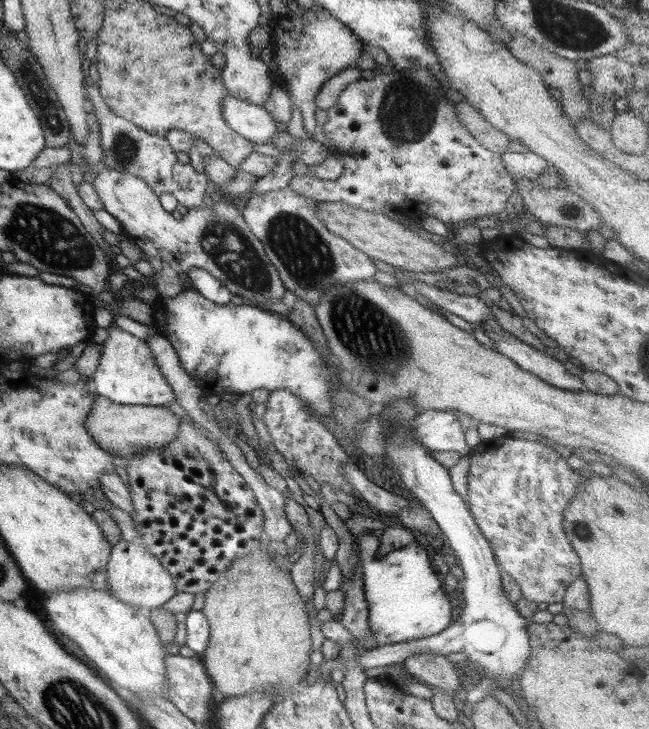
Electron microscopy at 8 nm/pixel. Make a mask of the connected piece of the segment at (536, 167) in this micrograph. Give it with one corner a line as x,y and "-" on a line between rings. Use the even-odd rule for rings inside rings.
518,150
501,154
504,166
511,176
537,179
540,174
550,170
548,161
533,152
518,153

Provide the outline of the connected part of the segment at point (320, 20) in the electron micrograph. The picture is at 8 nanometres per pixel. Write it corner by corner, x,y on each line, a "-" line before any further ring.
318,6
316,11
292,7
286,15
280,15
278,19
270,24
271,38
273,43
271,49
276,56
279,76
275,79
282,87
289,92
292,104
303,114
303,125
309,133
309,136
316,136
318,122
314,116
316,112
316,95
322,88
322,85
332,78
337,72
348,67
356,66
358,57
363,49
363,42
359,36
356,36
344,23
341,23
333,14
326,11
324,7

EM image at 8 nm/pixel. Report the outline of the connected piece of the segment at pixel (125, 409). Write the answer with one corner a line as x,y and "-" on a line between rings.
98,395
86,417
85,427
94,442
104,449
104,452
130,458
149,448
160,448
172,442
177,437
181,420
182,418
167,407
121,405

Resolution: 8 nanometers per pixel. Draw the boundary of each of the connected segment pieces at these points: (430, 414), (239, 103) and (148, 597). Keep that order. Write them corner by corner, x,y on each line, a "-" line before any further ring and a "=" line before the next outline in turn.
428,410
416,415
411,420
415,439
430,451
456,451
461,455
469,455
472,448
464,439
465,432
452,412
=
232,95
223,98
222,116
232,130
254,144
271,143
278,132
276,121
262,105
=
123,538
111,548
106,572
109,593
120,602
134,608
147,609
151,612
160,608
178,593
170,573
163,567
163,564
146,548
132,540

